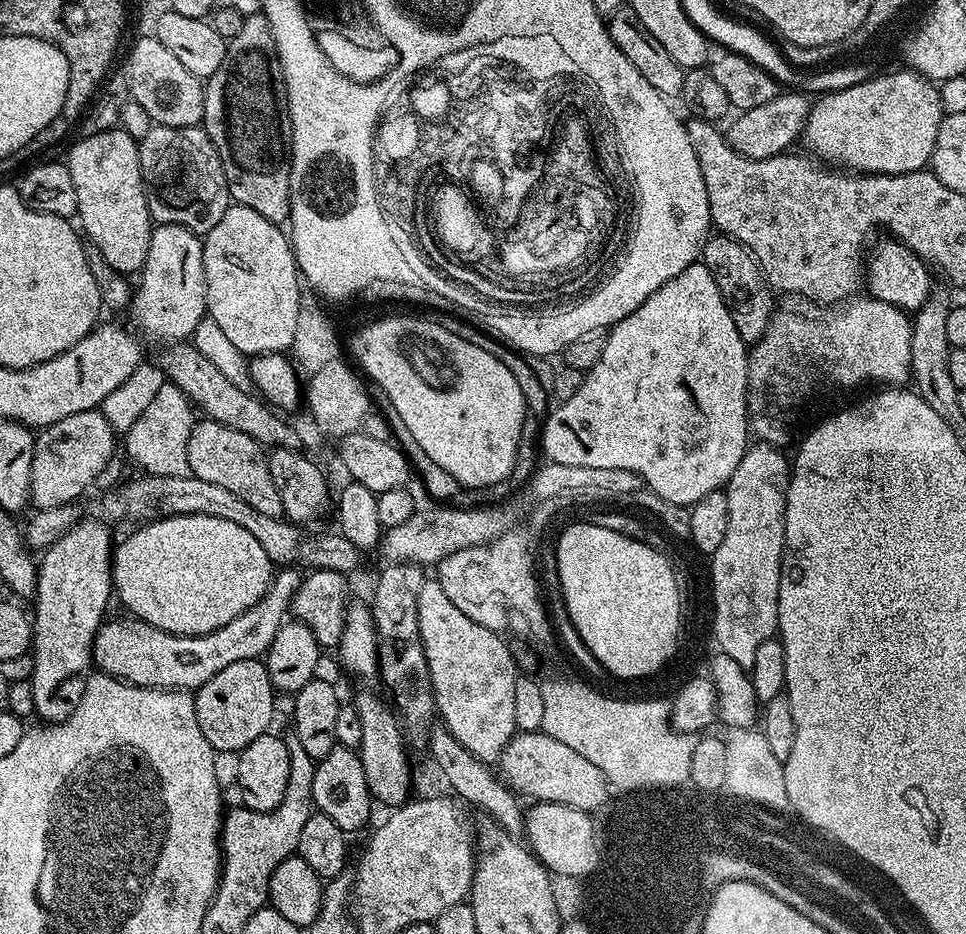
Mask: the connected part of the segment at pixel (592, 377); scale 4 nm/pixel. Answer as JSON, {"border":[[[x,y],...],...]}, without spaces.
{"border":[[[703,262],[690,265],[682,274],[678,274],[666,286],[654,290],[646,302],[634,310],[626,318],[612,325],[606,335],[606,346],[602,350],[602,358],[584,373],[582,386],[574,394],[574,398],[557,403],[549,411],[542,429],[542,452],[549,461],[562,466],[603,466],[609,470],[630,470],[642,477],[647,488],[660,495],[666,502],[691,506],[711,492],[717,492],[727,485],[728,480],[738,470],[738,462],[742,462],[745,450],[750,443],[750,421],[748,418],[748,354],[742,334],[738,334],[738,326],[734,326],[734,318],[730,318],[730,310],[718,290],[718,282],[714,282],[714,274]]]}

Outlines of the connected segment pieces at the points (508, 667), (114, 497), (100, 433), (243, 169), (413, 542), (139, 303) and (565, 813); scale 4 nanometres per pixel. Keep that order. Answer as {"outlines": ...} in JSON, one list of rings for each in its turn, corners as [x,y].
{"outlines":[[[[436,578],[425,579],[422,591],[418,594],[418,634],[422,640],[422,650],[426,654],[426,666],[430,670],[430,682],[432,683],[432,697],[436,699],[436,710],[439,719],[444,719],[443,727],[448,730],[450,735],[458,740],[474,756],[474,758],[483,762],[496,762],[500,759],[500,752],[507,744],[512,741],[517,733],[514,720],[514,684],[518,675],[518,665],[514,657],[513,649],[508,649],[508,644],[499,636],[499,631],[487,629],[486,626],[479,625],[471,618],[466,618],[453,602],[450,602],[449,596]]],[[[147,474],[137,475],[137,480],[132,480],[129,484],[124,484],[121,488],[116,488],[113,492],[108,492],[100,500],[99,519],[105,522],[112,520],[124,520],[129,516],[136,522],[151,522],[159,520],[165,516],[209,516],[210,518],[226,518],[226,522],[235,522],[237,526],[242,526],[242,530],[247,530],[249,534],[254,534],[258,538],[258,546],[266,550],[266,558],[272,560],[276,566],[299,566],[304,570],[334,570],[352,574],[356,568],[356,556],[358,550],[352,542],[346,542],[346,538],[340,535],[339,531],[320,532],[317,536],[303,536],[301,529],[287,519],[271,516],[270,514],[258,514],[254,506],[248,505],[243,498],[238,498],[232,491],[226,490],[223,486],[218,486],[214,482],[206,482],[197,476],[149,476]]],[[[95,408],[82,414],[70,414],[70,418],[62,418],[62,422],[39,429],[32,455],[31,503],[42,509],[79,501],[79,496],[107,470],[116,448],[118,452],[118,432],[104,413]]],[[[263,11],[245,16],[242,31],[228,41],[222,66],[204,84],[204,133],[222,158],[228,195],[250,210],[258,210],[266,222],[288,224],[290,214],[290,121],[276,53],[274,34]]],[[[432,506],[429,512],[417,510],[402,526],[387,529],[380,537],[378,552],[385,556],[388,564],[419,564],[421,566],[439,565],[440,561],[451,556],[456,551],[466,550],[467,547],[482,547],[495,542],[507,531],[514,516],[504,508],[452,508],[456,506]]],[[[156,224],[150,238],[150,250],[146,254],[146,262],[138,273],[140,285],[134,288],[134,295],[130,305],[130,313],[136,319],[136,324],[148,336],[153,336],[160,342],[184,342],[195,332],[198,322],[205,319],[206,278],[204,277],[204,241],[197,233],[186,226],[173,224]]],[[[536,802],[531,806],[533,808],[528,808],[524,817],[524,831],[527,847],[536,859],[552,874],[591,877],[597,869],[593,865],[596,852],[595,848],[592,848],[591,829],[587,823],[590,816],[587,813],[573,814],[574,806],[543,802]]]]}

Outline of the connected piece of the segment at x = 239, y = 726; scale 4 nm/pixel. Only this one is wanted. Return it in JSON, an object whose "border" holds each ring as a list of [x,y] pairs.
{"border":[[[263,659],[247,660],[246,662],[234,662],[231,666],[226,666],[226,670],[221,670],[210,678],[200,688],[195,689],[196,713],[198,714],[198,726],[202,726],[202,734],[206,734],[206,742],[216,749],[217,753],[232,752],[239,754],[243,748],[250,746],[254,738],[265,735],[272,724],[272,711],[276,708],[277,697],[270,682],[268,665]]]}

